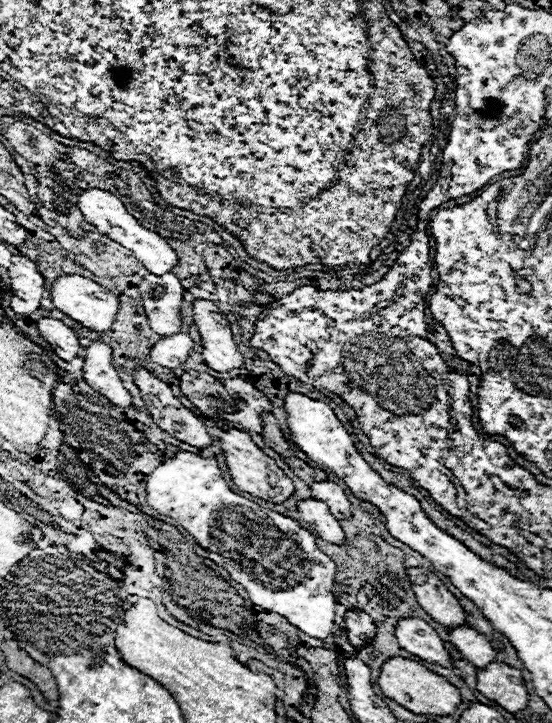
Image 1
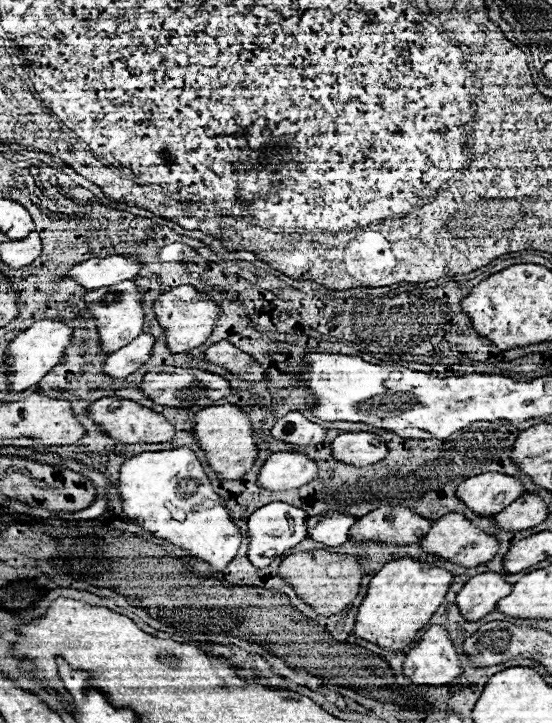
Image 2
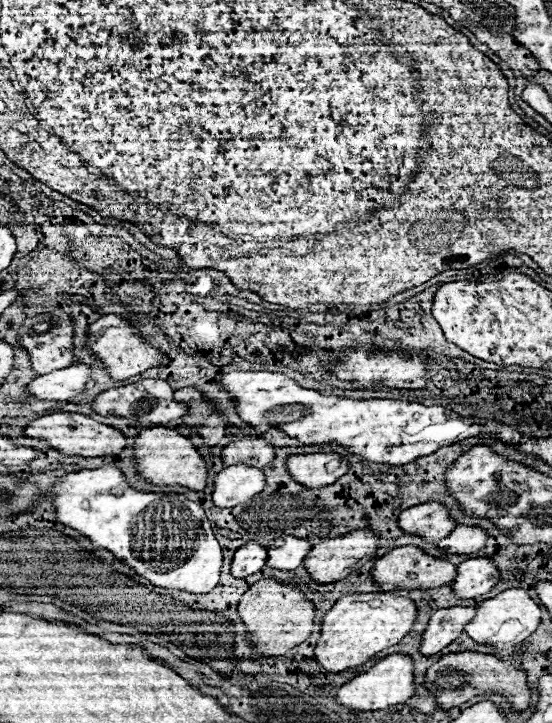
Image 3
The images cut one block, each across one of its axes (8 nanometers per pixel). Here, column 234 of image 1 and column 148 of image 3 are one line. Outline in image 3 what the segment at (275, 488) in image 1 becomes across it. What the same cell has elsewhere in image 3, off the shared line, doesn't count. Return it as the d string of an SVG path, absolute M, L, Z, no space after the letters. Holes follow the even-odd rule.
M156 426L156 428L140 430L136 434L132 448L134 448L136 472L148 484L154 484L154 486L184 486L184 488L190 488L190 490L202 490L206 486L208 470L206 470L204 458L190 444L190 438L180 436L176 432L176 428Z

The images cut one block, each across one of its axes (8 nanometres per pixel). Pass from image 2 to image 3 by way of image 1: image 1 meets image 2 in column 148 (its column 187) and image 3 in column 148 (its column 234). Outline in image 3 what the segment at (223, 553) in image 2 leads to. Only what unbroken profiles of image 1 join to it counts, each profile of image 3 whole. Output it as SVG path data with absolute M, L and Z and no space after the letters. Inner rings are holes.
M112 466L70 472L60 480L56 480L54 486L46 490L46 496L52 500L56 508L56 520L60 524L78 530L80 536L88 538L94 548L112 552L116 560L124 562L128 568L134 570L134 574L146 578L150 584L198 596L212 592L212 588L218 584L222 568L222 550L212 534L204 510L196 502L190 502L186 496L148 494L128 488L122 472Z

